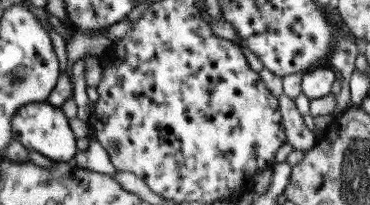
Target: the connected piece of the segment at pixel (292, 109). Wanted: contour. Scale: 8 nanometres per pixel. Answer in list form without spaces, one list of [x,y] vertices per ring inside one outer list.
[[[278,95],[278,108],[287,143],[294,149],[305,152],[317,142],[314,133],[303,124],[302,115],[297,111],[295,102],[285,96]]]

